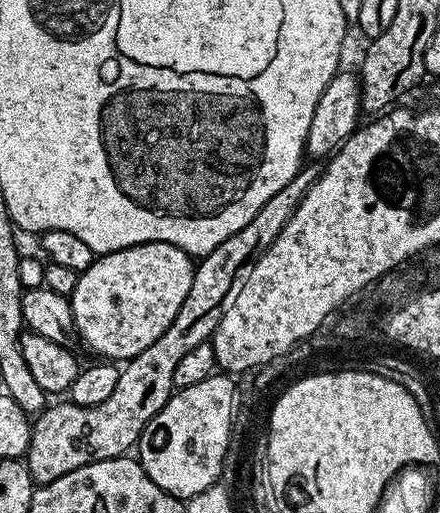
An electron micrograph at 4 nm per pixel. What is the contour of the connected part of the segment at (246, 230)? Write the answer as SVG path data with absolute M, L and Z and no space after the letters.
M308 163L300 172L282 187L275 195L270 195L266 203L230 239L218 243L214 251L203 254L195 266L190 291L170 327L146 347L136 357L131 358L121 368L118 384L114 391L97 405L65 405L49 404L44 412L32 421L30 447L26 454L26 464L33 482L37 486L54 483L54 479L62 479L62 475L70 475L70 471L78 471L78 467L86 467L90 463L98 463L106 459L123 457L128 449L137 444L150 419L154 419L162 411L162 407L171 399L174 392L174 370L179 361L198 343L209 340L212 333L222 323L222 315L226 315L230 303L238 299L254 263L274 243L276 236L286 227L290 215L302 203L308 188L320 177L321 166Z

